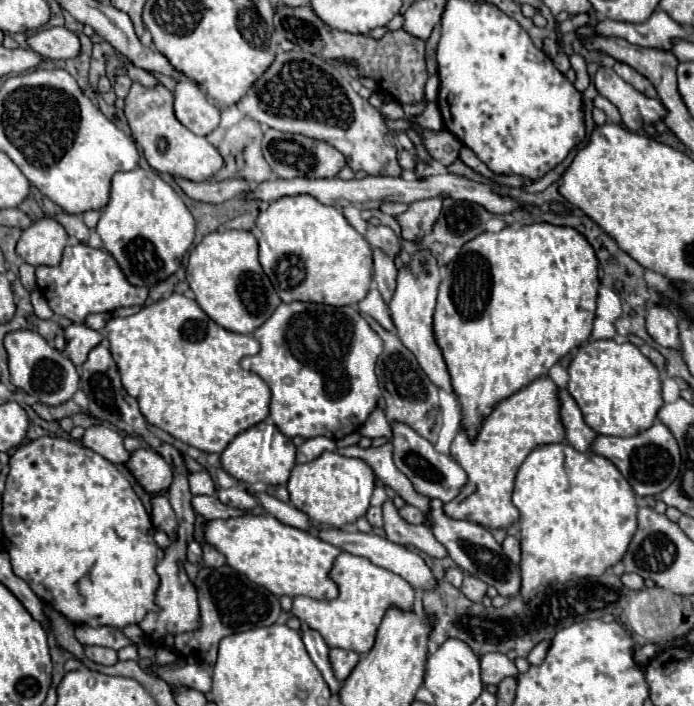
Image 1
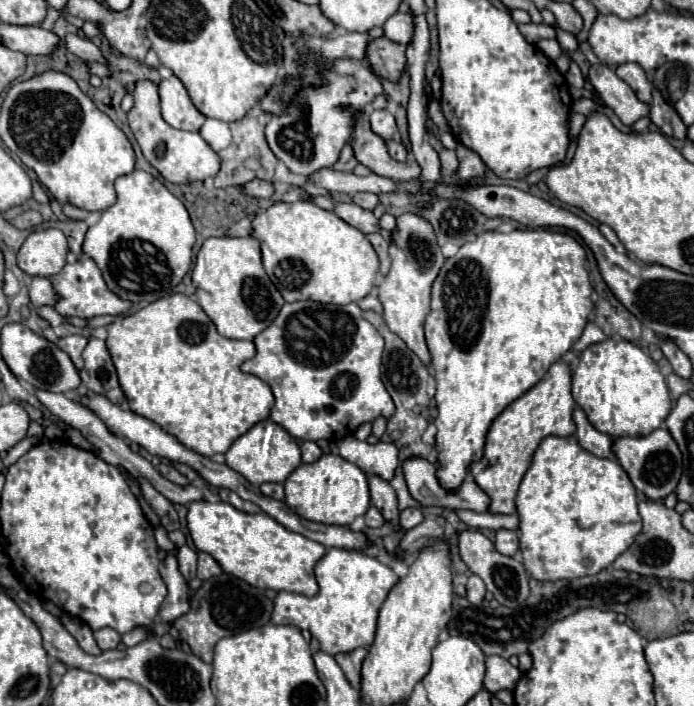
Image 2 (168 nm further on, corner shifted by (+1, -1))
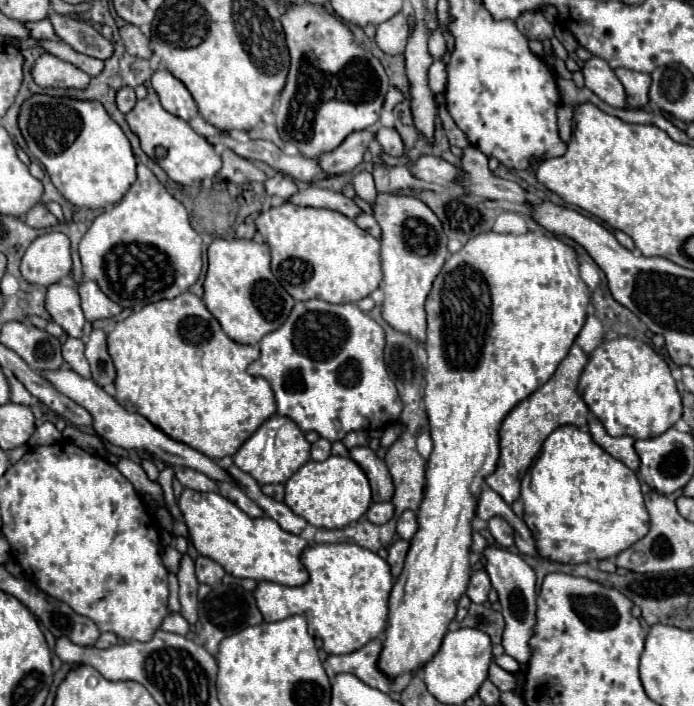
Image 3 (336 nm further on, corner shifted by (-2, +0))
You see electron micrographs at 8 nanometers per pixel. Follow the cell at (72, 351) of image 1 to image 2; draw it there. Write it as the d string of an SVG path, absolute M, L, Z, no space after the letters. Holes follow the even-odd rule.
M67 335L67 337L61 337L57 345L71 357L71 361L75 363L77 369L83 369L83 357L81 357L81 353L83 353L87 341L89 339L83 337L83 335Z

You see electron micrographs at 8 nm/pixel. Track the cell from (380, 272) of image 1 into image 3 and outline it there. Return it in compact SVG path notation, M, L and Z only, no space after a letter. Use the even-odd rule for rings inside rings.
M360 212L360 214L354 218L354 222L356 222L362 230L366 230L368 234L372 234L374 238L380 238L380 226L376 224L376 220L374 220L374 216L372 216L372 214Z

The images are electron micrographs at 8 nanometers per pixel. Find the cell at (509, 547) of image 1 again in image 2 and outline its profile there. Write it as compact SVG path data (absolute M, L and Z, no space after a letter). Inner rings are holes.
M505 529L497 531L495 547L497 547L497 551L501 551L503 555L513 557L513 555L517 553L517 549L519 549L519 537L517 537L517 533L515 533L515 531L505 531Z

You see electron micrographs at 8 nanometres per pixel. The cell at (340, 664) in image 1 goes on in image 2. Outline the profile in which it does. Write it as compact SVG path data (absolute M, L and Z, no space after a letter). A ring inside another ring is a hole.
M363 647L353 649L353 651L349 651L349 653L337 653L337 655L335 655L335 659L337 659L339 667L343 669L347 681L349 681L355 689L359 687L359 679L361 679L359 671L361 671L361 663L363 663L365 655L367 655L367 651L365 651Z

